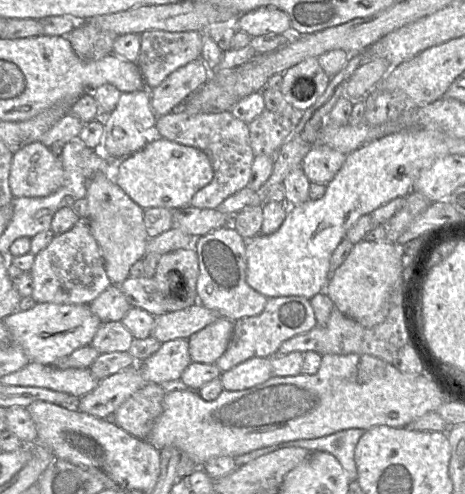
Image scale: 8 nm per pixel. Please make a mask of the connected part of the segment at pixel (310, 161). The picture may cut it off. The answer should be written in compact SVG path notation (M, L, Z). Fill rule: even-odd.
M324 144L315 145L303 158L301 168L311 183L328 184L341 169L346 155Z

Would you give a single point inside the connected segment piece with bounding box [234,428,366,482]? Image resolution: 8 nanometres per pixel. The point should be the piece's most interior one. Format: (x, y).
(342, 444)

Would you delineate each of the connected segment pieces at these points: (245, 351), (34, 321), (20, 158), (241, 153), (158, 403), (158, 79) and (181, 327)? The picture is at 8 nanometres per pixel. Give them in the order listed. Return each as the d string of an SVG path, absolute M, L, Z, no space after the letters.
M301 296L267 298L267 303L261 314L244 317L234 322L229 345L215 364L223 373L250 358L270 358L277 353L283 342L310 331L316 325L317 322L310 299Z
M37 303L27 311L16 310L3 323L30 362L51 365L75 350L90 345L102 322L87 304Z
M40 141L13 154L9 187L14 198L47 197L60 189L64 180L61 159Z
M182 109L158 117L154 134L158 137L195 147L204 152L213 168L212 181L197 191L190 206L199 209L216 209L225 199L247 187L255 155L250 146L249 123L235 118L229 111L220 113L187 114Z
M147 384L132 394L114 412L111 419L130 435L147 440L164 409L165 387Z
M149 30L140 35L140 52L136 64L142 74L147 90L159 86L171 73L200 59L204 33L197 31L167 32Z
M196 304L180 311L168 312L155 317L151 336L161 344L175 339L189 339L221 317L218 312Z

